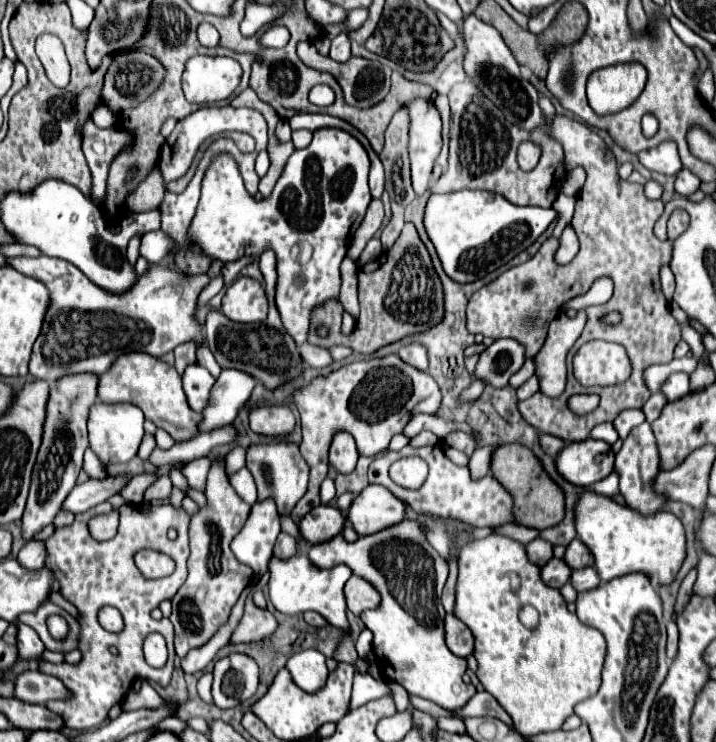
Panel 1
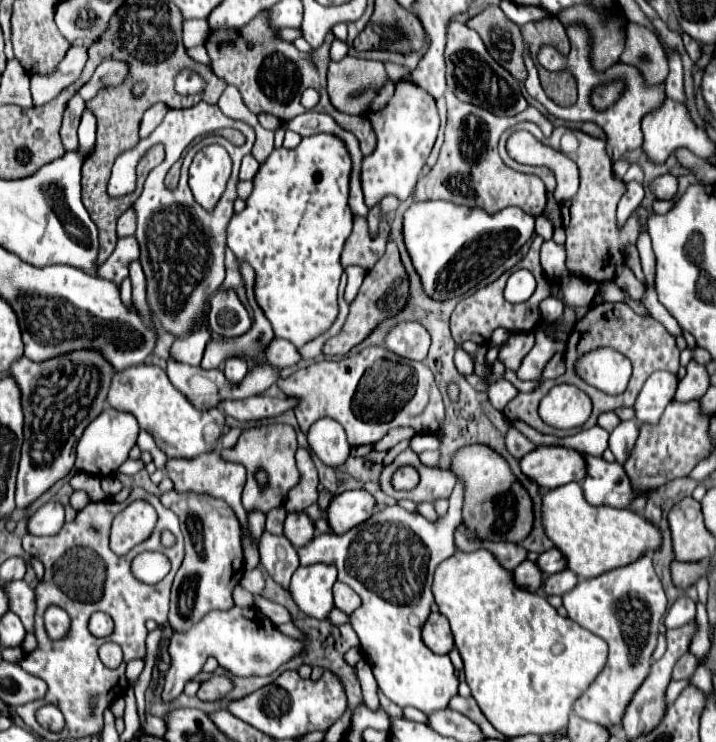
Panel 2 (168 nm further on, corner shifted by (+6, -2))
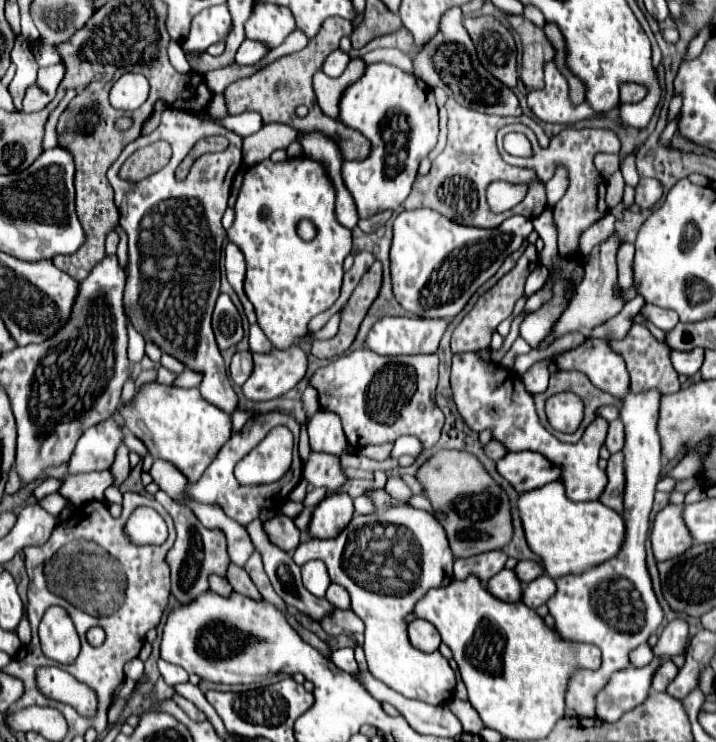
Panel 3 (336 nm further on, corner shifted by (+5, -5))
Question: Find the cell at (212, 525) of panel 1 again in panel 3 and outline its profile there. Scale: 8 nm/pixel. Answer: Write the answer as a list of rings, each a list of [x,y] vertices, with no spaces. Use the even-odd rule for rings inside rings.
[[[158,491],[156,493],[156,501],[172,515],[174,525],[176,525],[176,543],[174,547],[168,551],[166,561],[170,563],[172,569],[172,595],[176,597],[178,603],[186,605],[196,601],[202,593],[210,591],[208,585],[208,577],[210,575],[220,575],[226,577],[228,573],[228,565],[230,565],[230,557],[228,557],[228,545],[226,545],[226,535],[220,529],[206,529],[198,517],[194,517],[194,513],[190,513],[190,509],[186,509],[186,505],[178,505],[174,499],[170,499],[166,493]]]

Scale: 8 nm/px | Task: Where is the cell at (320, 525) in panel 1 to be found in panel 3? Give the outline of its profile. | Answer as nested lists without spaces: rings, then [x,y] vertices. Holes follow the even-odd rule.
[[[274,515],[266,521],[266,533],[270,533],[270,541],[288,553],[300,545],[300,529],[294,525],[294,519],[286,515]]]

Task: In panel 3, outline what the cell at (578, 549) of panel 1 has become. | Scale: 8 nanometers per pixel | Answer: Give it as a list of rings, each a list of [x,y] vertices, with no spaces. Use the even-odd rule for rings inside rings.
[[[520,561],[514,571],[520,575],[522,583],[530,583],[538,575],[544,575],[544,567],[542,567],[540,561]]]

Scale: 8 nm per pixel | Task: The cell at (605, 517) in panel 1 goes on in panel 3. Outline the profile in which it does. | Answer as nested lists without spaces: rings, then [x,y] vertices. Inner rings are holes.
[[[560,481],[520,495],[518,507],[528,545],[542,559],[544,569],[552,579],[564,575],[580,575],[616,557],[626,539],[626,525],[620,513],[602,505],[600,501],[570,501]]]

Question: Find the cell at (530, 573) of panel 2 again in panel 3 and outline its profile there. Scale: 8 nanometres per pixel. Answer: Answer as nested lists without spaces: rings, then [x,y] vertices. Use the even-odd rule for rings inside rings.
[[[502,569],[502,573],[494,575],[486,587],[502,601],[516,603],[522,599],[522,583],[512,569]]]

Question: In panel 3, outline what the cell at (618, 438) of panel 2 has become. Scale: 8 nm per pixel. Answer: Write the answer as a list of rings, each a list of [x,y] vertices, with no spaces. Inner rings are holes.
[[[612,421],[610,429],[608,429],[608,437],[606,437],[606,447],[610,453],[618,453],[624,447],[624,425],[622,421]]]

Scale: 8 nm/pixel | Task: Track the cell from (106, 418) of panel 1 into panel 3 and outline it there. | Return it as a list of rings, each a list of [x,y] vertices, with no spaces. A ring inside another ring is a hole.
[[[114,417],[86,429],[86,433],[78,439],[78,445],[72,453],[68,473],[80,475],[110,469],[122,441],[124,441],[124,427]]]

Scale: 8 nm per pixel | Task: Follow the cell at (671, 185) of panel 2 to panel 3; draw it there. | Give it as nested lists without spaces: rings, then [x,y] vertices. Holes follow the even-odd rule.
[[[640,179],[638,187],[636,187],[636,203],[642,209],[650,209],[654,207],[664,195],[662,183],[658,183],[656,179]]]

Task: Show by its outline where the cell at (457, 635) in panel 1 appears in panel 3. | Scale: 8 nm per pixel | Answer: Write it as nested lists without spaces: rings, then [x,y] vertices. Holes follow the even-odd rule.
[[[414,619],[410,621],[408,625],[408,637],[410,637],[410,643],[424,651],[424,653],[434,653],[438,651],[440,643],[442,643],[442,637],[438,633],[438,629],[426,621],[426,619]]]

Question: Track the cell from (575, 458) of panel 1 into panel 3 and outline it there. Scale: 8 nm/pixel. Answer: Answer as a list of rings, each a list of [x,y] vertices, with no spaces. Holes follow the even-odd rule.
[[[518,451],[498,461],[498,473],[508,479],[518,493],[540,489],[552,481],[560,481],[562,469],[540,453]]]

